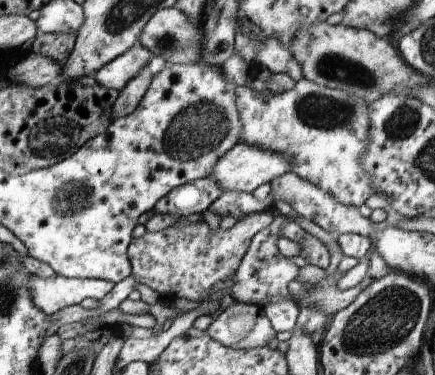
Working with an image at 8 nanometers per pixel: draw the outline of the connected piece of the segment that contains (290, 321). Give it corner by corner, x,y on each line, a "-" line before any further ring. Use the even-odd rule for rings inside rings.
276,213
276,219
263,231
253,235
247,254
245,254
237,272
232,276
233,285
227,290
235,302
251,304
255,302
264,308
276,332
289,332
296,326
299,308
293,297
290,297
290,290
287,289
289,281
297,276
299,268
289,262
277,249
276,242
279,235
279,226
283,222
289,222
288,217

